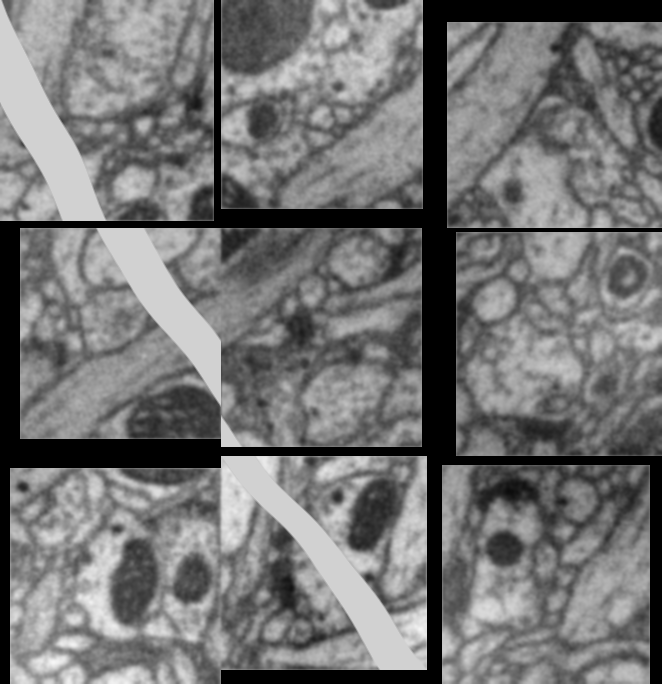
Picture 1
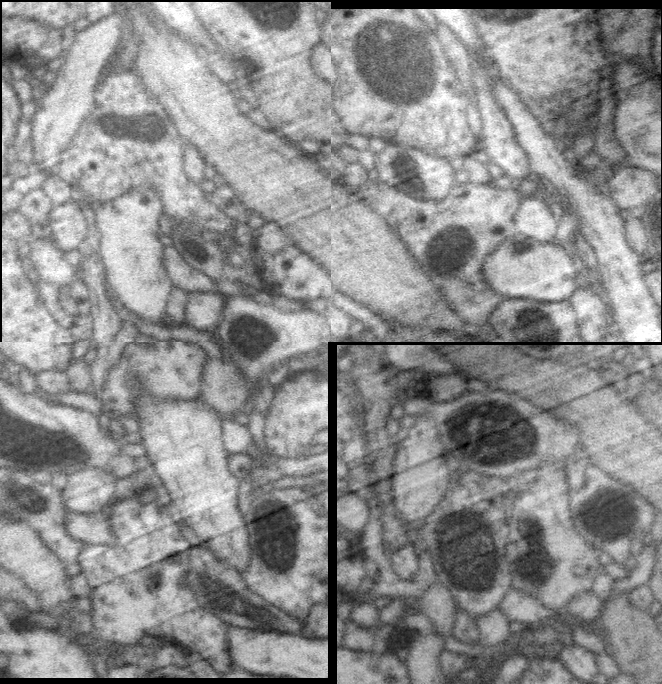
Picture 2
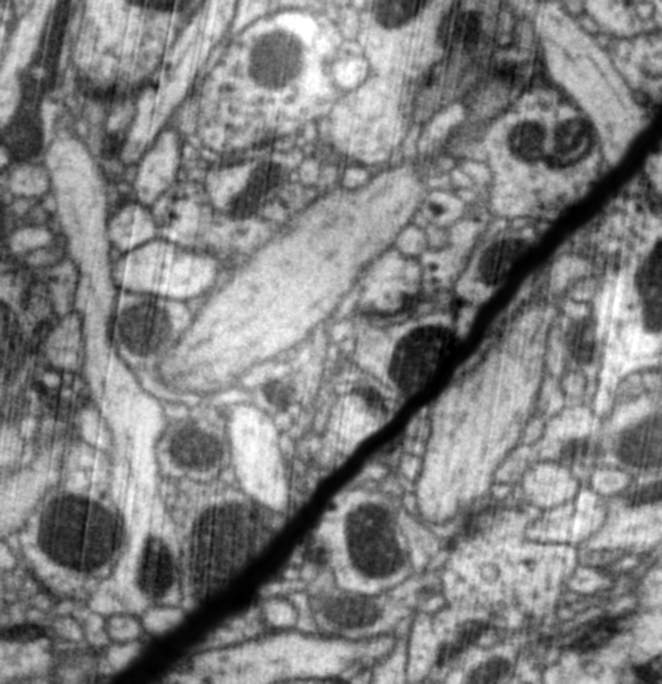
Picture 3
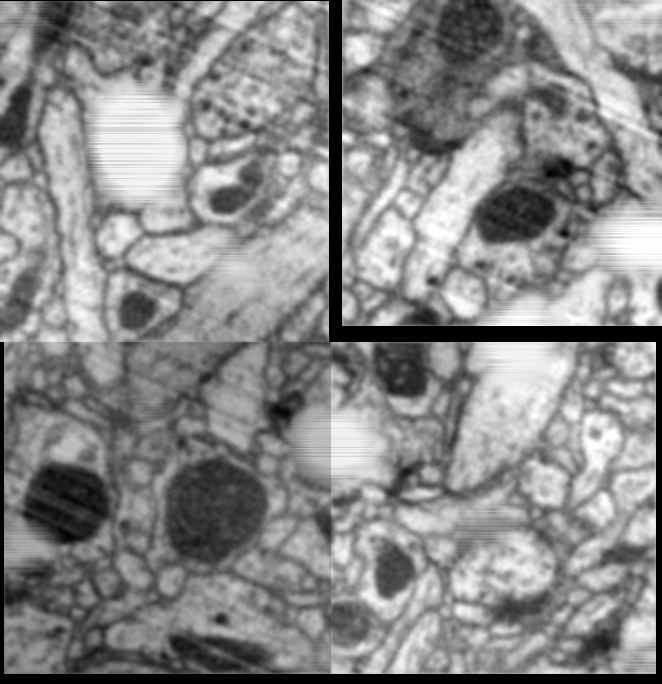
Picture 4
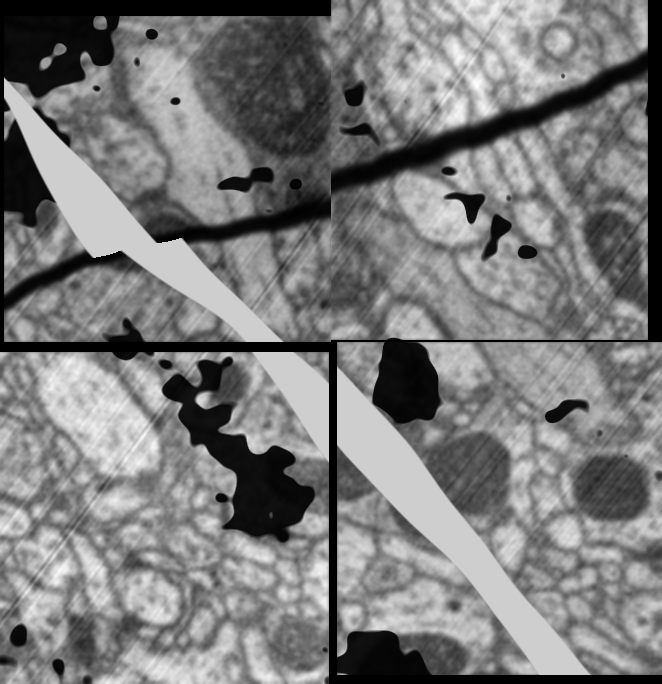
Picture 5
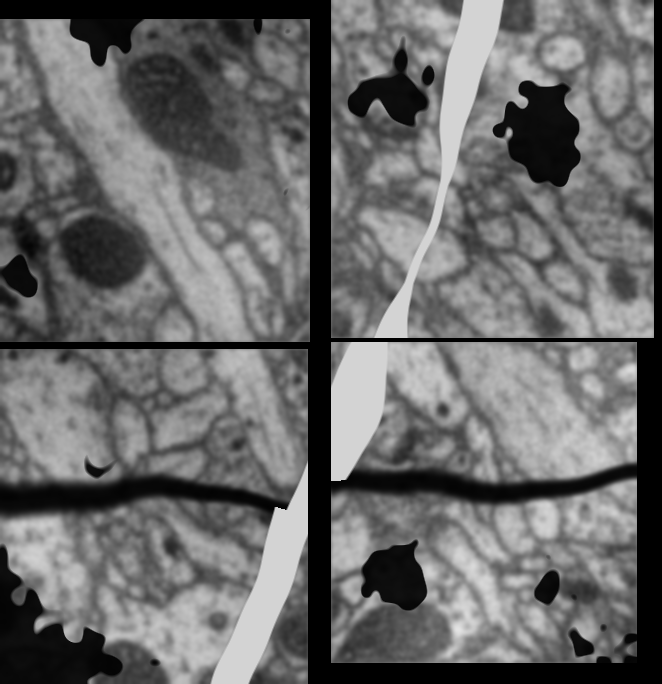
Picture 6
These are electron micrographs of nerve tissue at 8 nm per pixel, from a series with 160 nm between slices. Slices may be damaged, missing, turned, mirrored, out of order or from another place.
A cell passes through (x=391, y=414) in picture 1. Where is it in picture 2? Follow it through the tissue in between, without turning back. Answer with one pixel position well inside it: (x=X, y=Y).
(x=222, y=387)

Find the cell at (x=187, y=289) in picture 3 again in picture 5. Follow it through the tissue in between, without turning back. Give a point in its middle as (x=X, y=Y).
(x=437, y=213)

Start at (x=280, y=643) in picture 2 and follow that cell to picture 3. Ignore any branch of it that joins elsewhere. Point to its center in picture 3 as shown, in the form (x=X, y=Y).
(x=213, y=678)

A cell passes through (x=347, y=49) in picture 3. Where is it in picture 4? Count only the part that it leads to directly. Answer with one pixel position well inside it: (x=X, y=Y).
(x=359, y=50)

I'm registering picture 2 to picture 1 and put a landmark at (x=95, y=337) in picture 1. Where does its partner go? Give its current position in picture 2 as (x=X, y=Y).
(x=577, y=349)

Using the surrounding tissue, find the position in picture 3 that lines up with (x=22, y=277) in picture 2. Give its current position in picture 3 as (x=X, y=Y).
(x=623, y=259)

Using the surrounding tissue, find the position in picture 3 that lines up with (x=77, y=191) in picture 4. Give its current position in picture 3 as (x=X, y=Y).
(x=86, y=198)

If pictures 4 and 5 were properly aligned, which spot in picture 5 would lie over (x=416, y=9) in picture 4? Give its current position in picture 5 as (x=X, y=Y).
(x=302, y=24)

